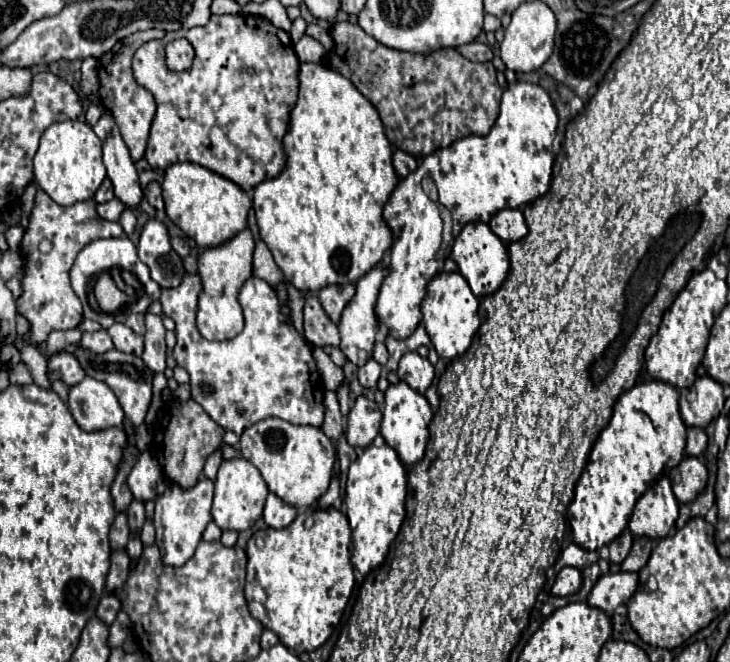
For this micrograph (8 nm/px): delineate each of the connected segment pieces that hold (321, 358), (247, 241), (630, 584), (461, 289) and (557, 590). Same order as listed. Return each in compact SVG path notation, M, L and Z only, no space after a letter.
M314 348L314 358L316 358L318 370L322 374L322 380L324 380L326 388L330 392L338 392L338 388L344 384L344 372L342 372L342 368L338 368L322 348Z
M246 228L238 232L234 238L228 242L206 248L204 254L198 260L198 274L202 278L202 294L198 302L198 330L206 340L232 340L238 336L244 328L244 318L242 318L242 308L236 300L236 294L240 286L252 276L252 254L254 254L254 238L252 232Z
M616 572L616 574L604 574L596 580L588 604L602 608L606 614L612 614L620 604L626 604L638 586L638 574L636 572Z
M440 272L426 286L426 298L422 302L422 316L426 332L442 358L458 358L468 350L482 320L478 314L478 298L472 294L468 282L458 272Z
M568 566L568 568L562 568L554 586L552 586L552 594L554 596L570 596L574 592L578 592L582 586L582 572Z

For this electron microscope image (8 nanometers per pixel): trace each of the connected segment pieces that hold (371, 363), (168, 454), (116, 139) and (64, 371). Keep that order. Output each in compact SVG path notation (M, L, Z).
M370 358L364 366L358 368L358 380L364 388L376 388L380 374L382 374L382 366L374 358Z
M192 400L188 402L174 402L164 418L158 418L156 430L156 458L164 470L164 474L178 482L182 488L192 488L204 468L206 458L220 446L220 438L224 436L224 428L212 422L204 408Z
M106 112L98 120L94 132L104 144L104 166L108 170L108 178L114 184L116 198L132 210L138 208L138 204L142 202L142 186L138 182L138 172L110 112Z
M62 352L48 360L48 378L50 382L62 380L66 386L72 388L84 378L84 370L80 370L80 364L72 354Z

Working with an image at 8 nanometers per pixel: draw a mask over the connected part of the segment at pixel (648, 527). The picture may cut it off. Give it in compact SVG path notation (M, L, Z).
M662 476L644 498L636 504L636 510L630 518L630 532L640 538L662 538L670 532L670 528L678 520L678 508L680 502L672 492L672 484L668 476Z

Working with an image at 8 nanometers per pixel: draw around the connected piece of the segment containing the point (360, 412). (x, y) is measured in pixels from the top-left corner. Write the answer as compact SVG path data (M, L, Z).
M364 396L356 398L348 414L348 428L346 428L348 444L354 448L370 446L380 432L380 424L382 424L382 412L378 404Z

